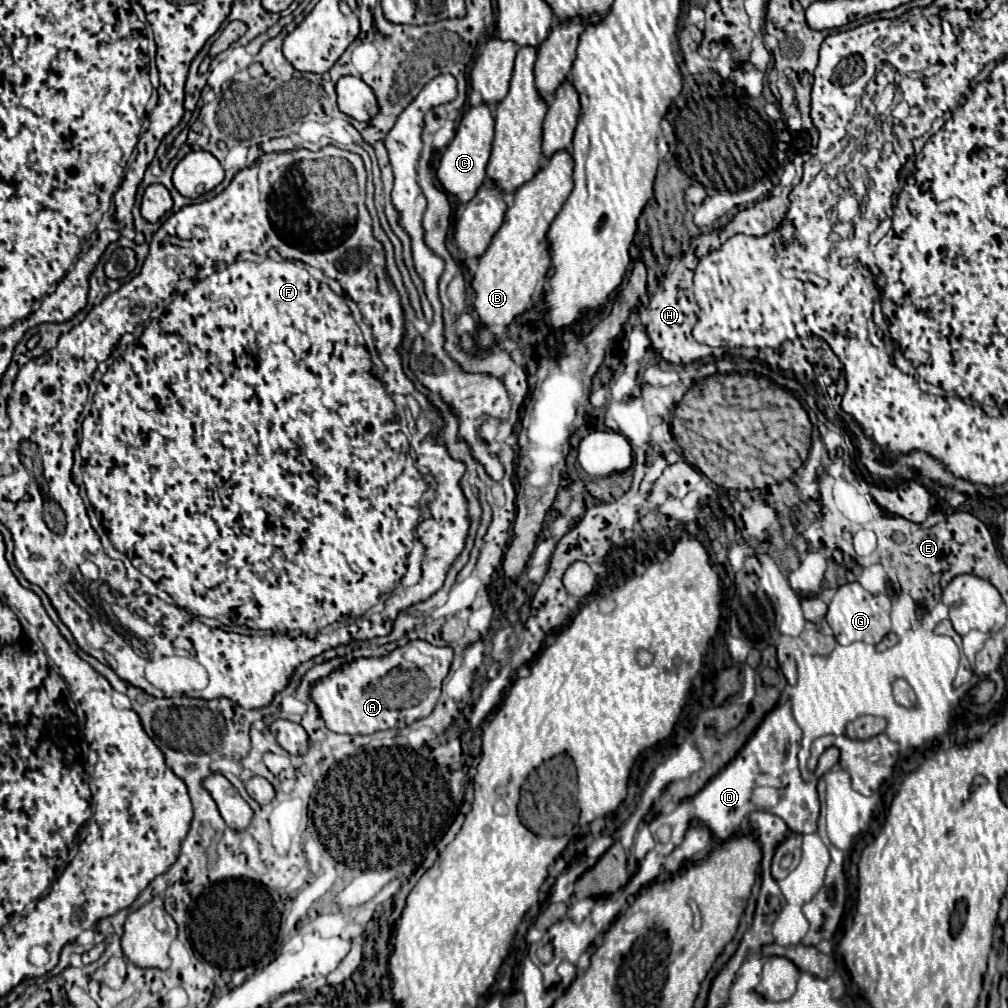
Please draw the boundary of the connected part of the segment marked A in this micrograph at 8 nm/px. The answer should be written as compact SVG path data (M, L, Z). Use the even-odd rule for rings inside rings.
M415 640L415 644L409 642L399 646L387 656L345 662L311 686L311 700L319 708L325 726L337 734L367 736L389 728L401 730L433 712L451 660L451 648L437 648L425 640ZM413 650L417 650L417 660L407 660Z

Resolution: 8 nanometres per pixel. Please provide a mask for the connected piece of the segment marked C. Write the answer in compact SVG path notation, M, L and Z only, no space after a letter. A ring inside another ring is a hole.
M487 104L473 106L465 112L455 138L449 142L441 156L441 164L437 170L437 180L445 188L447 194L455 198L457 204L467 204L477 194L477 188L485 182L485 168L491 154L491 142L493 142L493 116Z

